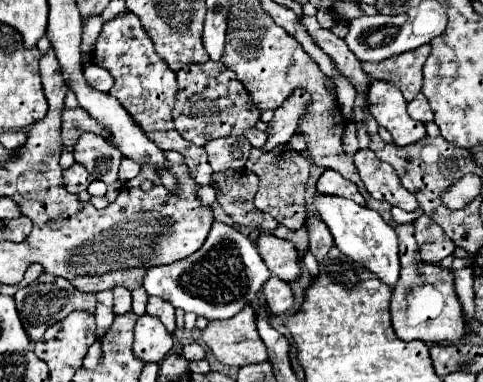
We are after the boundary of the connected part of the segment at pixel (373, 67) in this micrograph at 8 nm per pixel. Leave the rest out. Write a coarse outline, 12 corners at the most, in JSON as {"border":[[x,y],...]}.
{"border":[[430,44],[386,62],[364,62],[370,78],[402,90],[406,102],[422,90]]}

